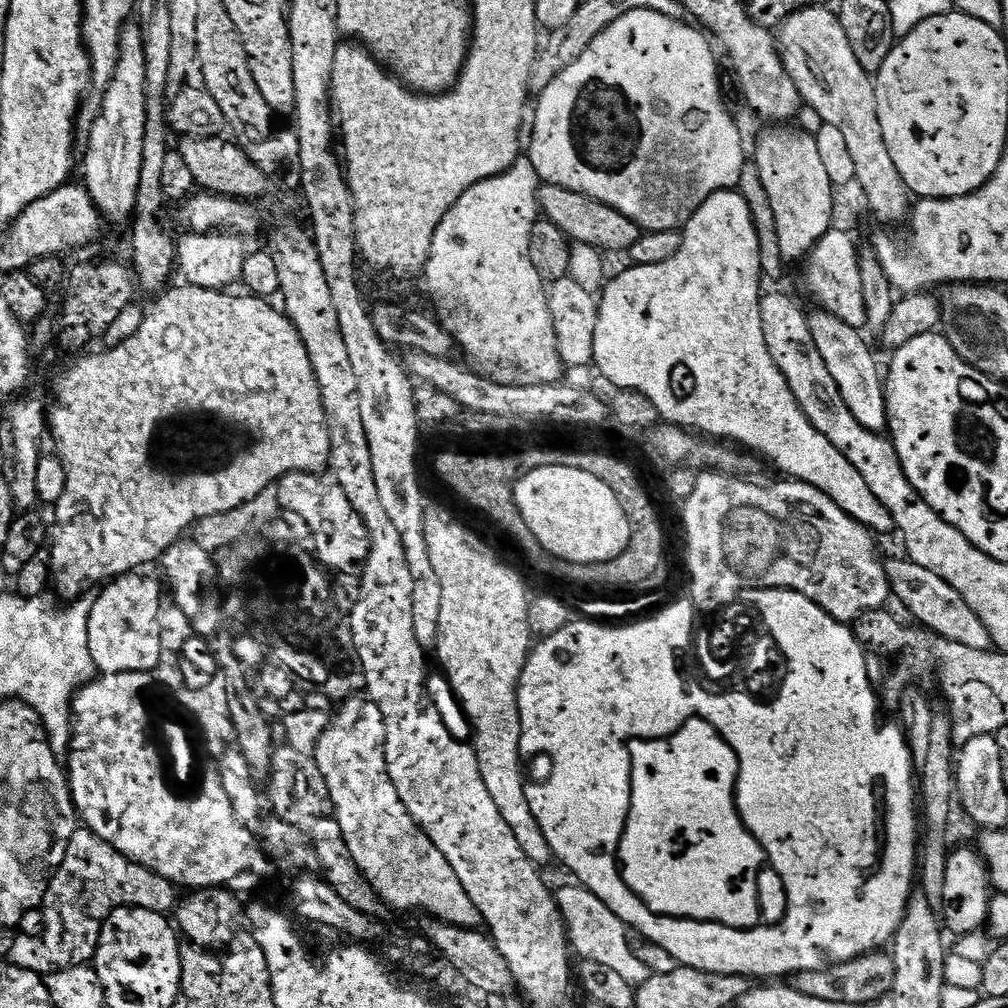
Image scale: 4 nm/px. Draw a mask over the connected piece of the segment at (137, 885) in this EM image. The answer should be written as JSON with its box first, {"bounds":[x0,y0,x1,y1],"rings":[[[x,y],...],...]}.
{"bounds":[7,826,182,977],"rings":[[[80,826],[70,838],[70,846],[66,846],[66,858],[62,858],[62,866],[52,875],[50,886],[44,895],[42,913],[44,912],[44,933],[41,936],[16,936],[8,944],[7,963],[18,966],[22,970],[38,972],[47,977],[52,972],[68,970],[71,967],[91,965],[96,959],[100,931],[104,922],[114,910],[119,908],[141,908],[151,912],[171,913],[179,905],[182,892],[175,884],[171,884],[162,874],[154,874],[146,866],[126,858],[110,842],[104,842],[98,834],[89,828]]]}

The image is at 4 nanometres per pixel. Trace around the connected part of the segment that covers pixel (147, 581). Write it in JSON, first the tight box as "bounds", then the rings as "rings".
{"bounds":[90,574,161,673],"rings":[[[144,574],[117,576],[107,581],[99,589],[90,610],[90,654],[101,673],[152,672],[159,669],[161,581],[140,575]]]}

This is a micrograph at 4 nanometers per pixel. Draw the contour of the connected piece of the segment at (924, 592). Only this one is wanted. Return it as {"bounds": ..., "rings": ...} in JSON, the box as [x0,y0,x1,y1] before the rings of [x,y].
{"bounds":[884,558,993,650],"rings":[[[901,558],[901,560],[884,560],[884,569],[888,575],[888,585],[892,587],[892,596],[904,603],[904,608],[913,616],[921,628],[938,634],[950,642],[959,642],[961,646],[970,646],[973,650],[989,650],[993,647],[990,630],[982,626],[982,618],[966,606],[966,598],[946,582],[946,578],[938,578],[934,570],[926,570],[926,566],[918,566],[918,562]]]}

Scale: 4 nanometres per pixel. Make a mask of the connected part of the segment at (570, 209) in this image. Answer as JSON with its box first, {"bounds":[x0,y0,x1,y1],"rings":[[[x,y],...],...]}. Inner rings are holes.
{"bounds":[540,184,642,254],"rings":[[[544,184],[541,187],[540,212],[543,219],[550,221],[554,226],[558,226],[573,241],[597,248],[604,254],[609,254],[609,252],[627,253],[642,235],[642,229],[626,214],[622,214],[586,194],[566,190],[557,184]]]}

